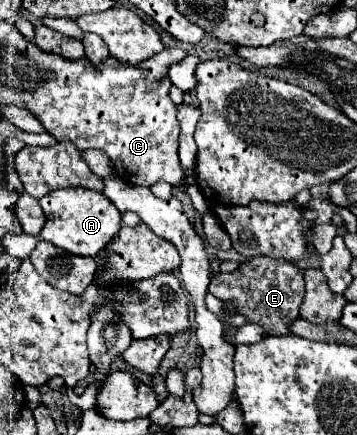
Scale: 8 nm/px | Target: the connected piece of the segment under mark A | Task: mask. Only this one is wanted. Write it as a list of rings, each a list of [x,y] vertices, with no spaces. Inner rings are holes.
[[[65,188],[57,192],[49,192],[49,196],[43,196],[39,200],[47,222],[39,234],[41,240],[51,242],[53,246],[67,250],[77,256],[91,256],[97,258],[97,254],[111,242],[111,238],[121,228],[121,214],[111,204],[107,196],[95,190],[87,188]]]

